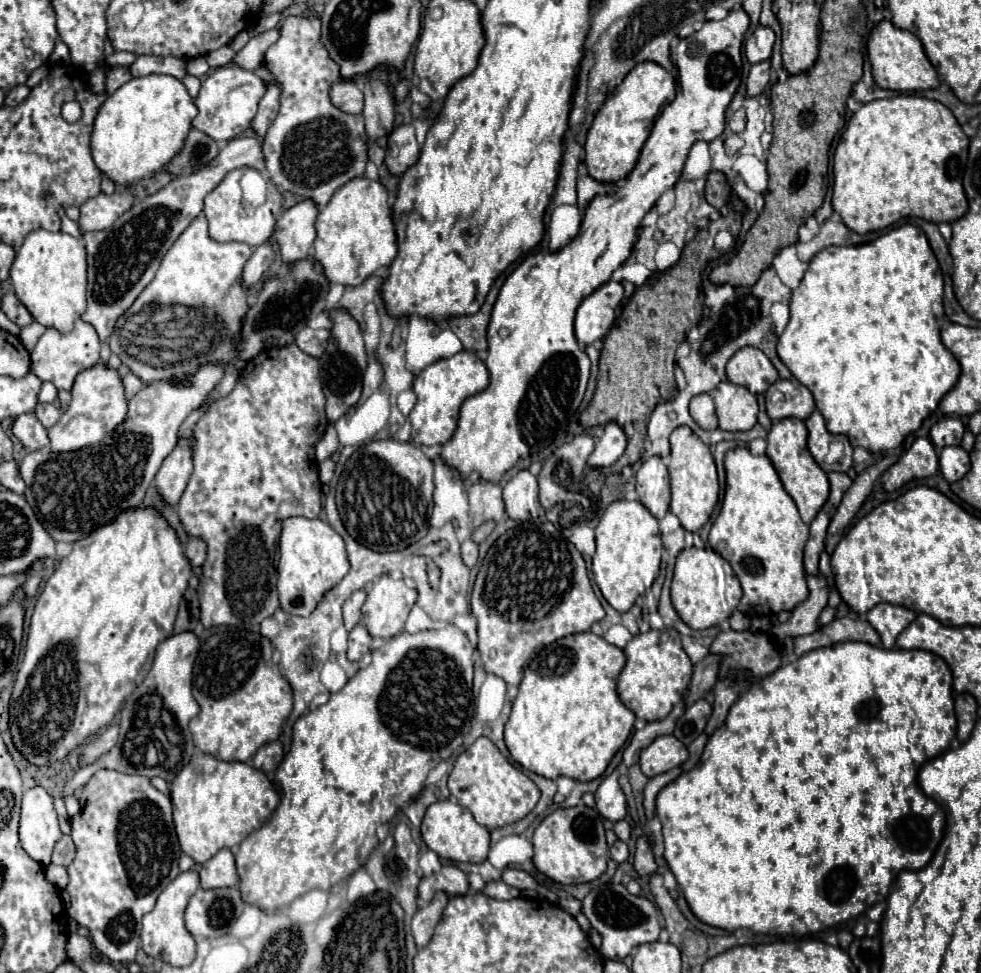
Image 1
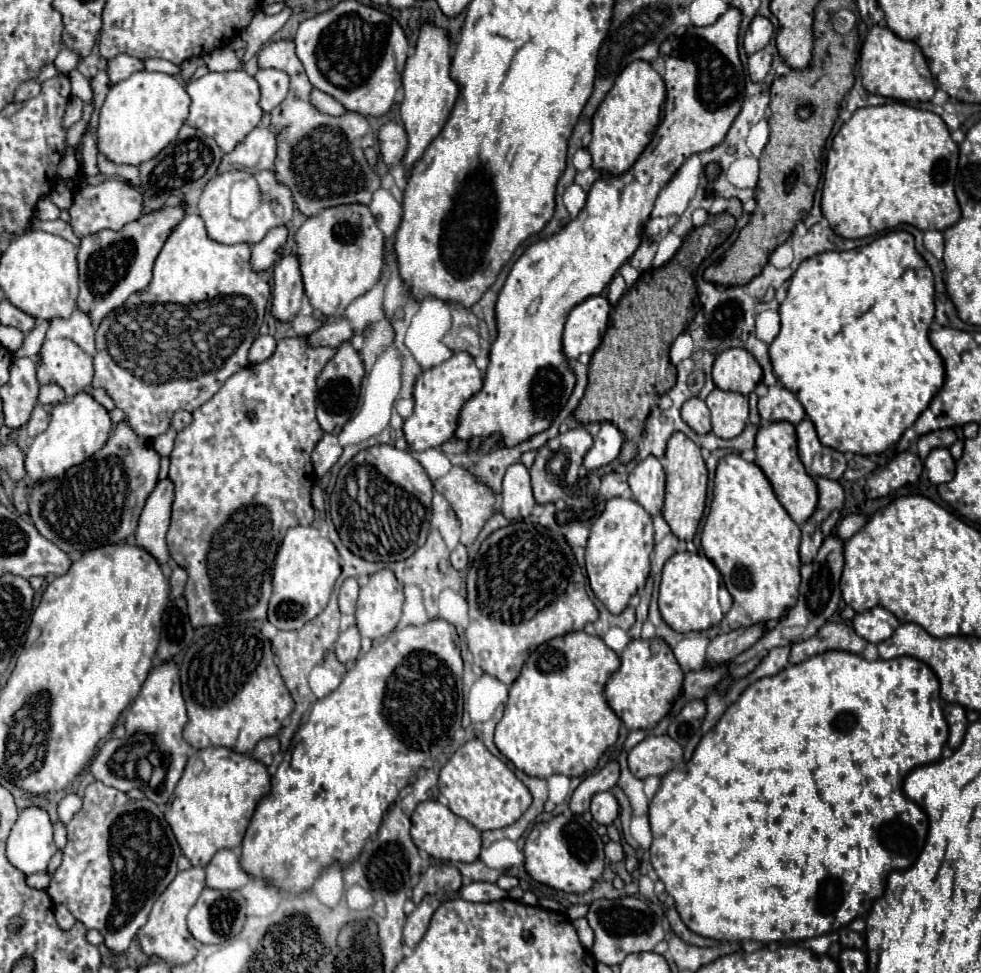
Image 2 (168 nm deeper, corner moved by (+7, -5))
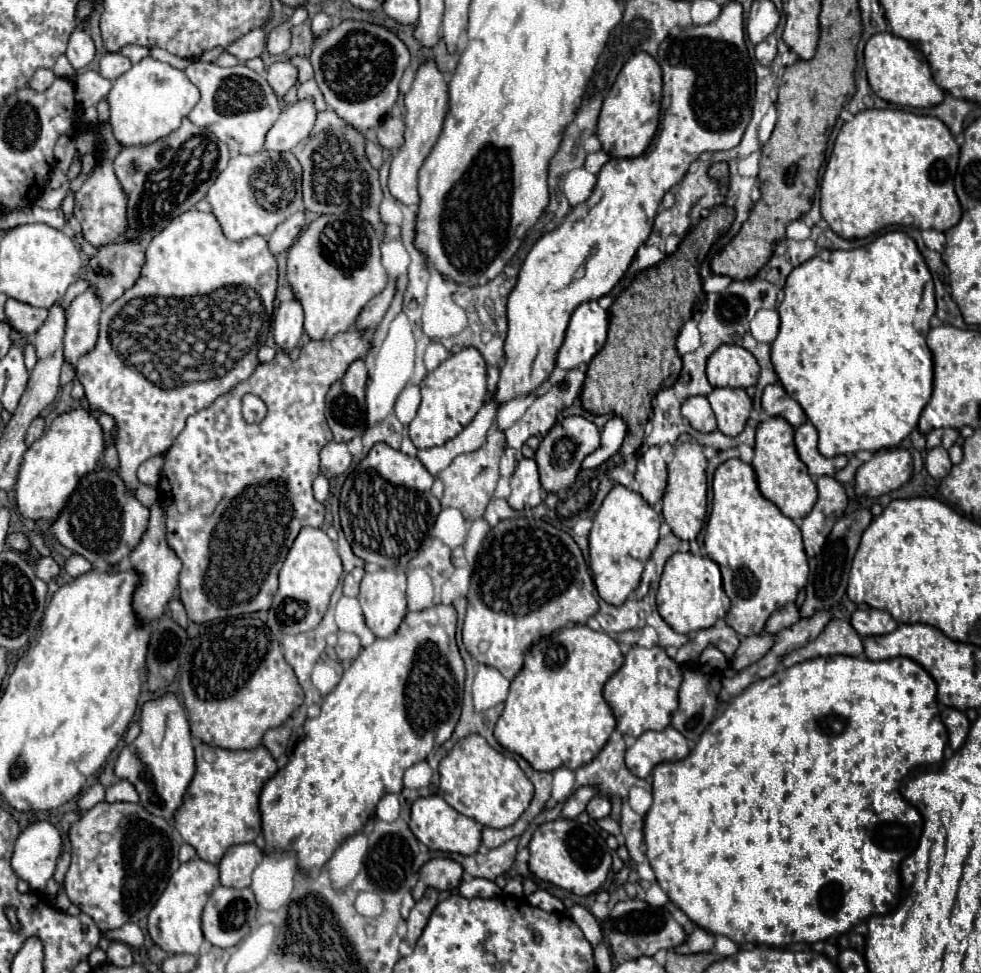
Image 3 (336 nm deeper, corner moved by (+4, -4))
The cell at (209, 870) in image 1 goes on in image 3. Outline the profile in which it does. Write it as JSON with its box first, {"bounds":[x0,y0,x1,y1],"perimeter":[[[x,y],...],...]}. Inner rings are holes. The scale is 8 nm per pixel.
{"bounds":[217,844,263,888],"perimeter":[[[255,844],[231,846],[221,862],[217,864],[221,884],[229,888],[247,888],[251,884],[251,874],[263,860],[263,850]]]}

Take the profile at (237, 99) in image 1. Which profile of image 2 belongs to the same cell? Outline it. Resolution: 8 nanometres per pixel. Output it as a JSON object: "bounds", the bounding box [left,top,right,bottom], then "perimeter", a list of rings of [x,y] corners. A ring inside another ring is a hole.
{"bounds":[186,71,264,153],"perimeter":[[[210,71],[200,79],[190,81],[186,85],[186,91],[192,97],[190,115],[186,123],[210,135],[224,153],[230,153],[240,141],[244,141],[244,137],[258,127],[264,115],[264,111],[258,105],[260,87],[256,79],[250,77],[246,71],[224,71],[224,73]]]}

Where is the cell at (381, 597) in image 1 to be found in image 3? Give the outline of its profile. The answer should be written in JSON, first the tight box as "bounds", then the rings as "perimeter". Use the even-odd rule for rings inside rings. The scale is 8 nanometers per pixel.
{"bounds":[359,568,407,638],"perimeter":[[[379,568],[375,572],[367,572],[365,578],[361,580],[361,592],[359,592],[359,602],[363,608],[365,622],[369,630],[377,638],[387,638],[391,636],[399,624],[403,622],[403,616],[407,612],[407,598],[405,598],[405,572],[397,568]]]}

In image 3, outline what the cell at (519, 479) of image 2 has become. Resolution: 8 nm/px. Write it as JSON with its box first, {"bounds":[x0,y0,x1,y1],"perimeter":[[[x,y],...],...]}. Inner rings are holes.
{"bounds":[507,458,541,510],"perimeter":[[[521,458],[511,476],[511,496],[507,498],[513,510],[533,508],[541,504],[541,484],[537,474],[537,464],[531,458]]]}

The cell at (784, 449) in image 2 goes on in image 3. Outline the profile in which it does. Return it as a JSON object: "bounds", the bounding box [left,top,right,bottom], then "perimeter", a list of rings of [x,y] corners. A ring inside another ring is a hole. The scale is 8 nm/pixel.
{"bounds":[751,418,817,522],"perimeter":[[[769,418],[767,422],[761,422],[757,426],[755,458],[753,458],[751,466],[755,468],[761,494],[765,498],[769,498],[771,502],[775,502],[787,518],[799,522],[811,512],[811,508],[817,500],[817,486],[811,480],[807,466],[799,460],[799,454],[797,454],[795,442],[793,442],[793,426],[787,424],[787,420]]]}

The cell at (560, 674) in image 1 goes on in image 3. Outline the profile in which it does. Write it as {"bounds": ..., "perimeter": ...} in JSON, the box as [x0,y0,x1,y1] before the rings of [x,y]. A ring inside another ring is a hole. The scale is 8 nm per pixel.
{"bounds":[495,626,621,770],"perimeter":[[[565,626],[531,646],[523,670],[511,682],[495,740],[525,758],[535,770],[577,770],[589,764],[615,730],[615,716],[603,698],[605,682],[621,668],[619,644],[589,626]]]}

